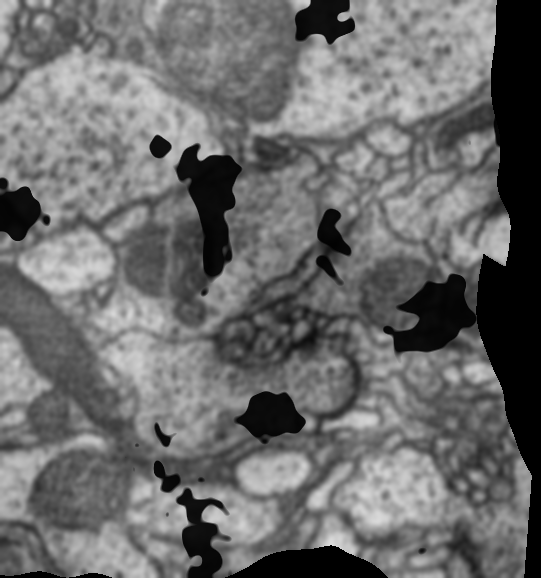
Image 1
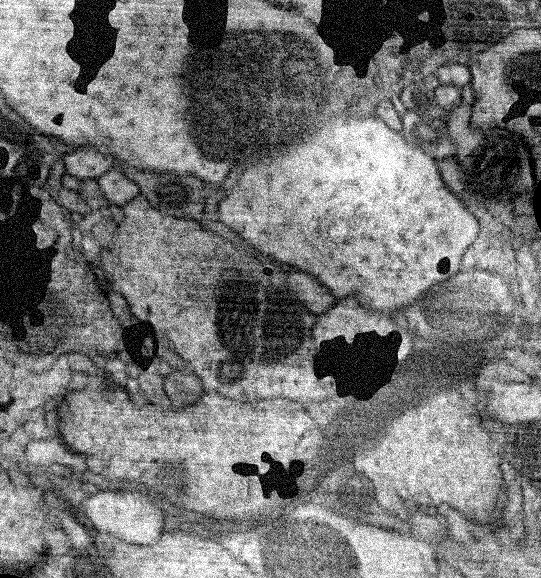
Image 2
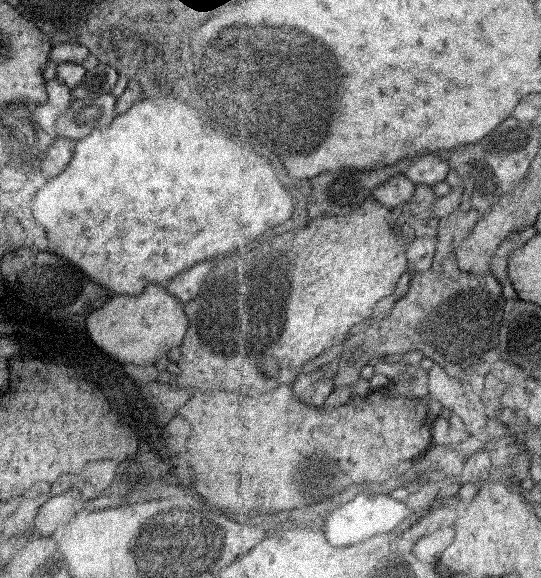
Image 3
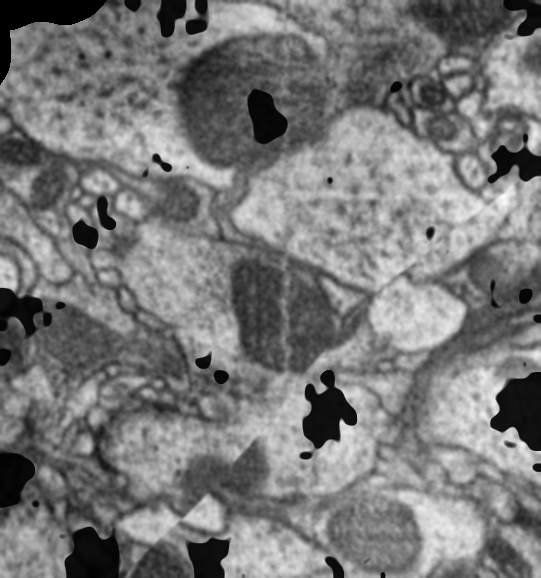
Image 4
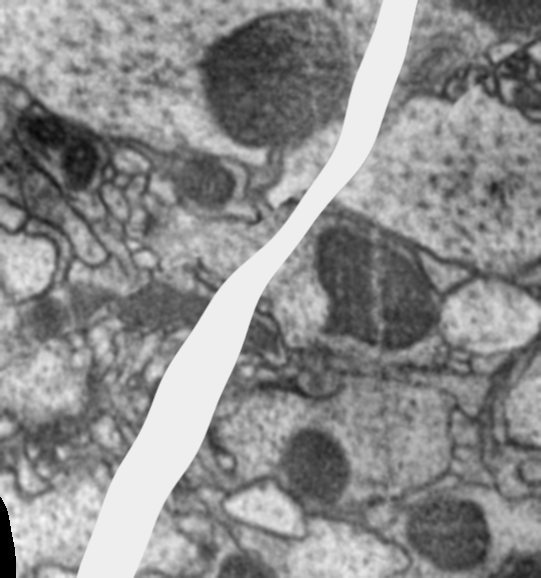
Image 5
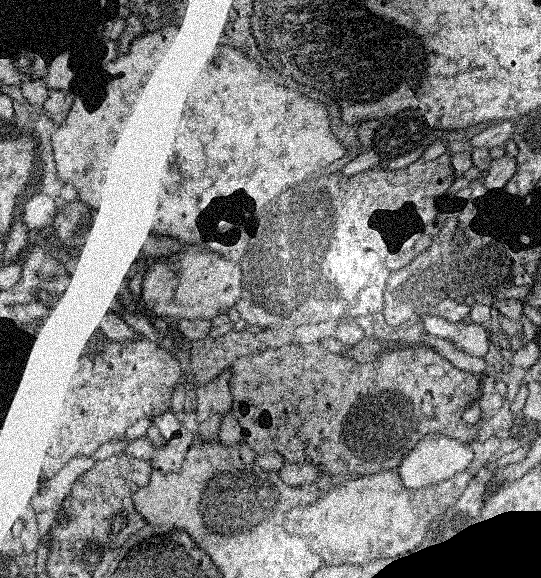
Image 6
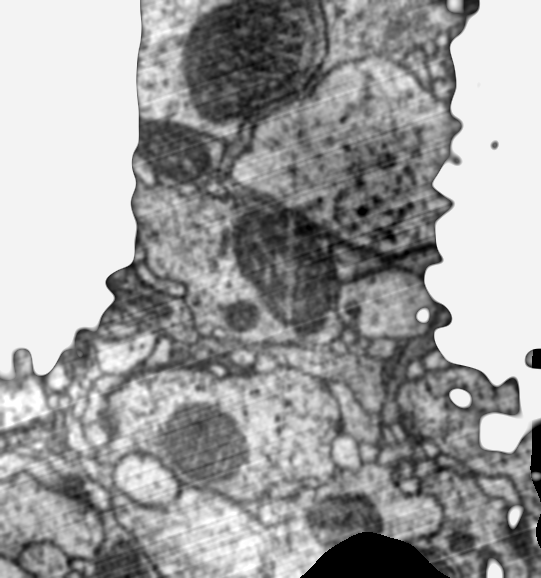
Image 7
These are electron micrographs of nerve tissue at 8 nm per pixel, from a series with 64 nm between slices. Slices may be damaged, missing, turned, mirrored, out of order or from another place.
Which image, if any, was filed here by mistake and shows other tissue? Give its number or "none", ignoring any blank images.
none

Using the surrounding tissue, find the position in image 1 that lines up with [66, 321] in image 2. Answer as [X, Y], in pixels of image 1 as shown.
[360, 287]

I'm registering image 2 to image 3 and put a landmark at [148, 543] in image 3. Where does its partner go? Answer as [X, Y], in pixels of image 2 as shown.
[336, 557]

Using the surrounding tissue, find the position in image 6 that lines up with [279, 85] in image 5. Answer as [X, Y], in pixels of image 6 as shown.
[327, 51]

